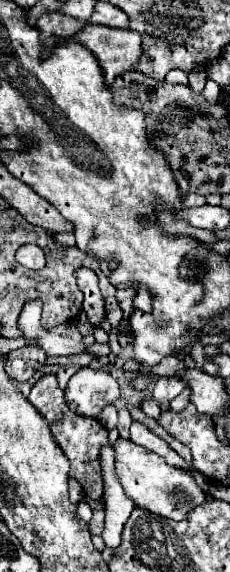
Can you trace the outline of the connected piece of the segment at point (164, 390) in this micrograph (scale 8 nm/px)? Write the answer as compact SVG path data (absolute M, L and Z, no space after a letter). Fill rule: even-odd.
M160 377L158 383L154 385L154 399L160 405L168 405L174 397L178 397L184 389L184 381L180 381L178 377Z

